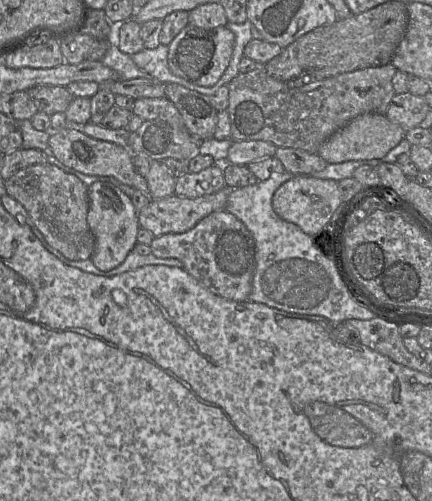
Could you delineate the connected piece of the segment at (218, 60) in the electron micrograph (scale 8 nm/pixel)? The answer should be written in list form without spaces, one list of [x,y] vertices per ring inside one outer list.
[[[186,25],[168,45],[168,66],[172,74],[199,86],[213,86],[227,69],[235,45],[234,33],[225,25],[205,29]]]

